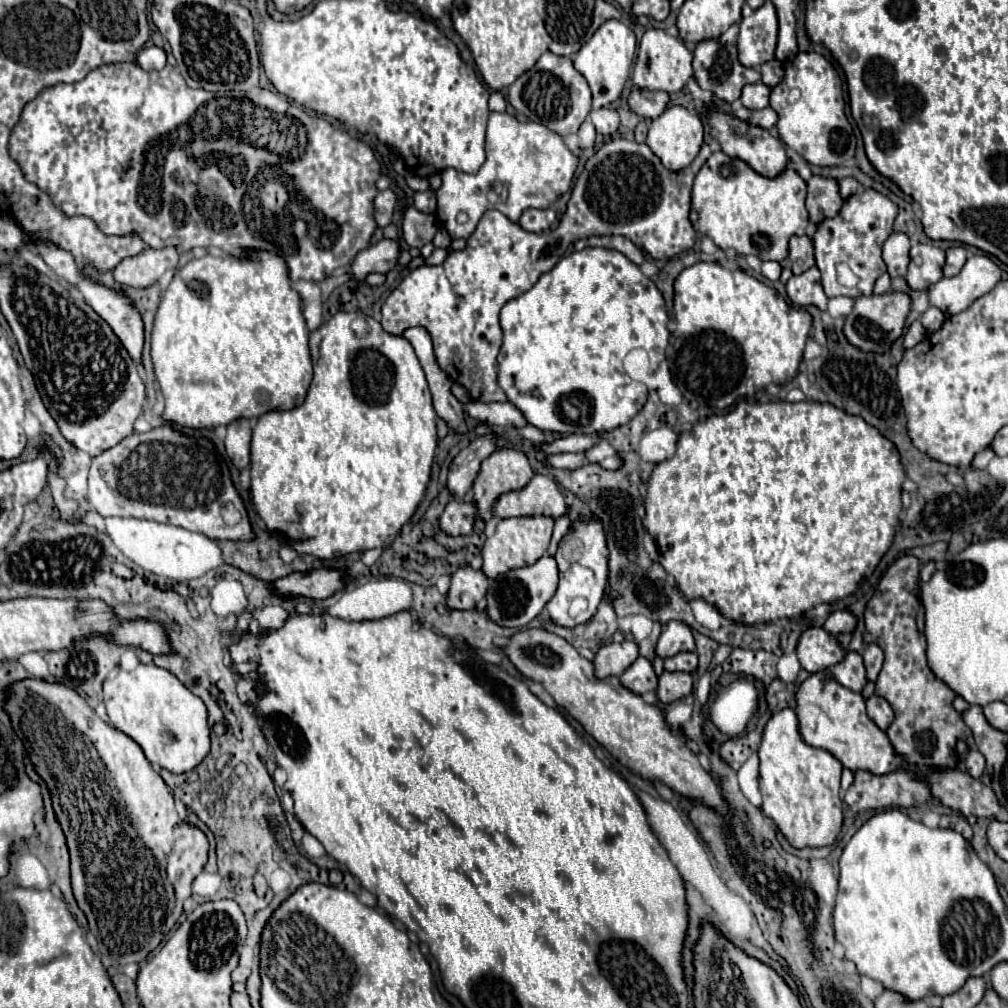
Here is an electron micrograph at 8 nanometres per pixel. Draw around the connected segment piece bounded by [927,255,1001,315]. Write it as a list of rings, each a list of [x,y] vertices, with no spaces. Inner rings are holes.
[[[973,255],[967,259],[959,275],[941,279],[929,287],[929,303],[939,307],[945,315],[965,311],[969,303],[989,293],[1001,281],[1001,269],[987,255]]]

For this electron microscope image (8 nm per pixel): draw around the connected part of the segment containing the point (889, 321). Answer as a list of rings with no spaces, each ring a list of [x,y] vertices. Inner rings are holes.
[[[891,291],[883,295],[861,295],[855,299],[855,307],[851,315],[845,319],[845,337],[849,343],[855,347],[861,347],[863,351],[875,351],[875,353],[885,353],[889,351],[889,345],[893,339],[897,339],[903,333],[905,327],[905,317],[911,307],[911,297],[901,291]]]

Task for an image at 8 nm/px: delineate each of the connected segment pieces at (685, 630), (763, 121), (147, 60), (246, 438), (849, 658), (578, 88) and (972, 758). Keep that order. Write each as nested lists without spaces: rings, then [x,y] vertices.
[[[669,621],[659,637],[657,655],[667,659],[677,655],[679,651],[695,651],[695,639],[691,629],[683,621]]]
[[[735,101],[731,105],[731,113],[737,115],[739,119],[745,119],[747,123],[753,123],[753,125],[759,125],[763,129],[771,129],[775,123],[777,123],[777,113],[771,109],[771,107],[765,107],[765,109],[759,109],[759,111],[751,111],[747,107],[743,107],[739,101]]]
[[[145,47],[139,51],[137,55],[137,63],[141,69],[145,71],[151,71],[151,69],[163,69],[167,65],[165,61],[165,51],[159,49],[159,47]]]
[[[237,419],[227,425],[225,449],[235,467],[243,469],[249,463],[249,445],[251,445],[251,421]]]
[[[847,651],[843,661],[837,663],[831,669],[831,673],[837,679],[837,683],[841,683],[843,687],[847,687],[851,691],[861,691],[865,687],[865,683],[867,683],[863,657],[859,653],[855,653],[855,651]]]
[[[551,51],[543,53],[529,71],[517,77],[517,81],[507,89],[507,97],[509,103],[529,121],[541,123],[559,135],[575,133],[591,111],[591,89],[585,83],[585,77],[573,67],[569,57]]]
[[[969,749],[967,759],[965,759],[965,767],[967,767],[969,775],[973,775],[975,779],[979,779],[981,773],[985,771],[985,757],[977,749]]]

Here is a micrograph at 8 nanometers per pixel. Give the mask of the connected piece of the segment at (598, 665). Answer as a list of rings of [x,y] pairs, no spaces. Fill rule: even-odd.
[[[621,641],[605,645],[597,651],[593,663],[597,677],[609,677],[609,675],[621,675],[627,667],[633,665],[633,661],[639,657],[639,647],[635,641]]]

